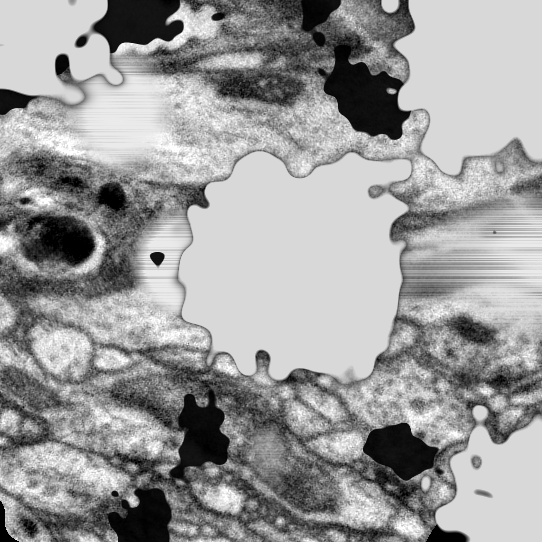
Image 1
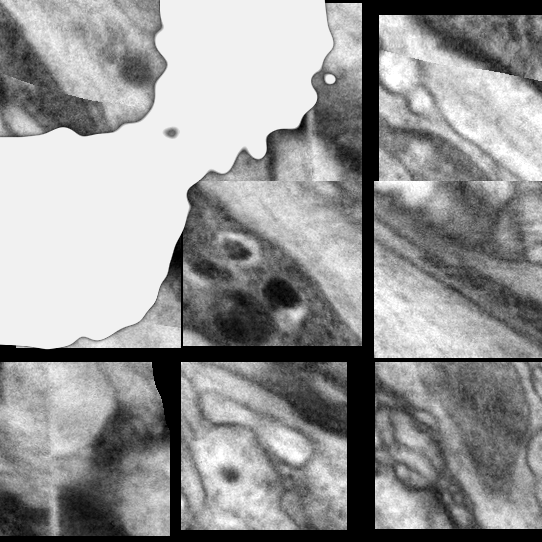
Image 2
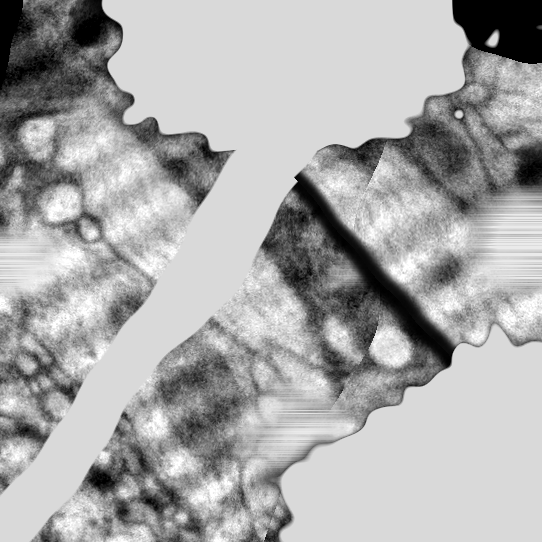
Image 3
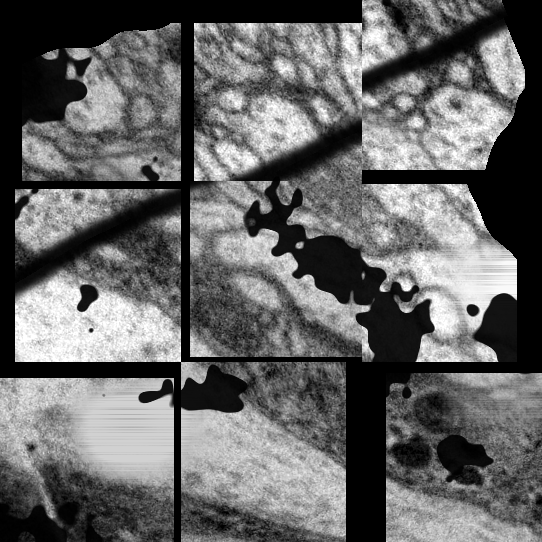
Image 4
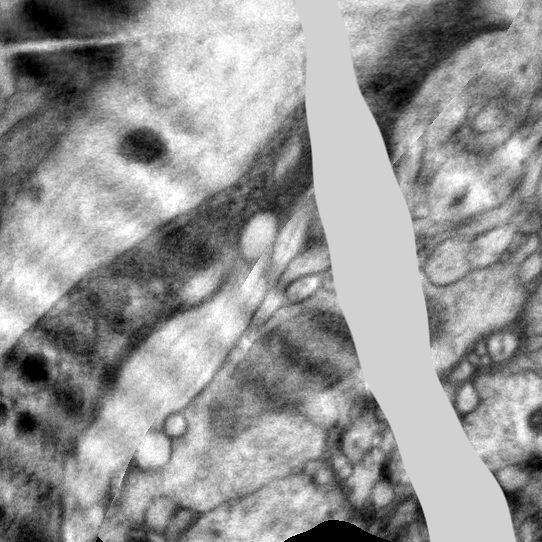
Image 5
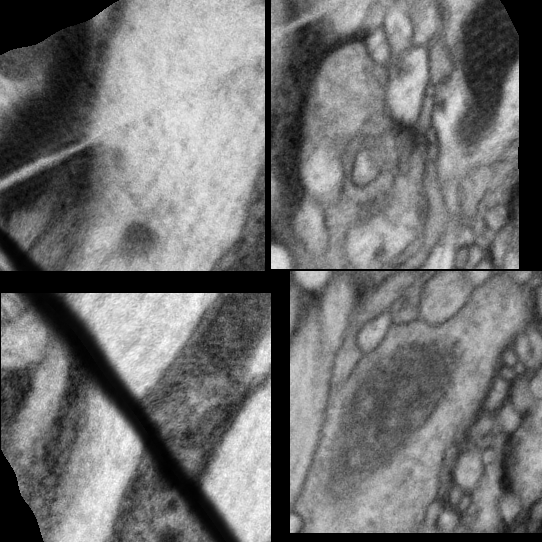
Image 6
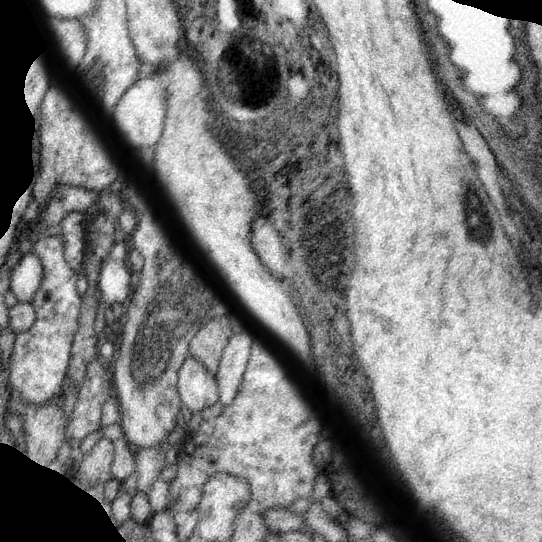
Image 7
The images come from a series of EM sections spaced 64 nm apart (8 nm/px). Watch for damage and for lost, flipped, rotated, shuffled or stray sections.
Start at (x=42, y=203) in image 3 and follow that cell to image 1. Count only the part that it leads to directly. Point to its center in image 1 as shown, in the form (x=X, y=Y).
(x=65, y=353)

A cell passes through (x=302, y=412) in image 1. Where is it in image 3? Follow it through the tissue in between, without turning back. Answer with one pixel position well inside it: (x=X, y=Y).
(x=260, y=486)

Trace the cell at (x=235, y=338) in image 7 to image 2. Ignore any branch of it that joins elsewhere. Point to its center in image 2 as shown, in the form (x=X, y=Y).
(x=187, y=477)

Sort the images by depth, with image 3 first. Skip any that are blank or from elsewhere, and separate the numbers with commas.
3, 6, 5, 4, 2, 7, 1

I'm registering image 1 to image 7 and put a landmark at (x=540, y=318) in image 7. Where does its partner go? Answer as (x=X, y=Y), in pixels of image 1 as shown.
(x=390, y=62)

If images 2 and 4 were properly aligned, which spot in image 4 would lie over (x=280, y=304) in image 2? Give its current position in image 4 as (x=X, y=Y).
(x=409, y=444)

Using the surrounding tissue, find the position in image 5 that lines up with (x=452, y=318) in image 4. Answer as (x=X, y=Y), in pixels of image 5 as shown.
(x=144, y=458)

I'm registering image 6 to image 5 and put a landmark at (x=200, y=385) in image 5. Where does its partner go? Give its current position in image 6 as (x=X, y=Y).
(x=301, y=473)

